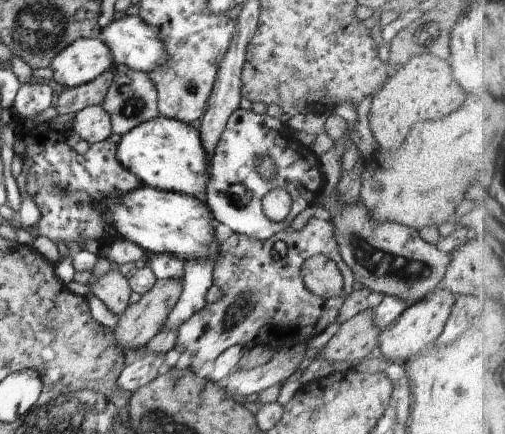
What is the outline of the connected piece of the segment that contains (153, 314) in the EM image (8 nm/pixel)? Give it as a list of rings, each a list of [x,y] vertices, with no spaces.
[[[157,280],[154,286],[141,296],[138,302],[129,304],[125,311],[119,316],[118,324],[114,328],[114,336],[118,340],[118,344],[125,348],[136,348],[146,345],[147,342],[154,338],[164,326],[170,311],[178,302],[182,292],[181,280]]]

